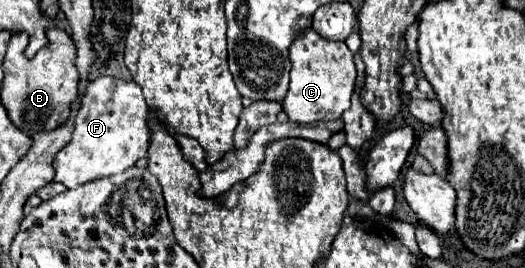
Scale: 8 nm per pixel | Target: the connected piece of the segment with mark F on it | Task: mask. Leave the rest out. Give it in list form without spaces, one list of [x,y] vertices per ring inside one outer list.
[[[100,77],[100,79],[88,83],[86,95],[82,99],[82,107],[76,115],[74,137],[56,155],[56,161],[54,161],[56,175],[52,181],[58,181],[68,189],[76,189],[88,181],[122,173],[128,167],[132,167],[138,159],[146,157],[148,145],[150,145],[150,109],[144,101],[142,89],[138,85],[134,85],[132,81],[122,81],[122,79],[114,79],[114,77]]]

